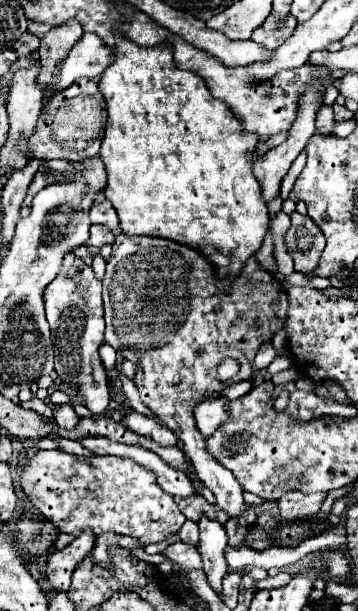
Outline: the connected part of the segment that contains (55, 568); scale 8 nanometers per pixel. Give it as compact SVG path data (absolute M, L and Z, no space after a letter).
M83 531L71 545L67 545L61 551L55 551L47 559L47 569L45 569L45 579L47 587L55 593L67 591L71 585L71 573L73 567L87 557L87 553L95 547L95 535L91 531Z

